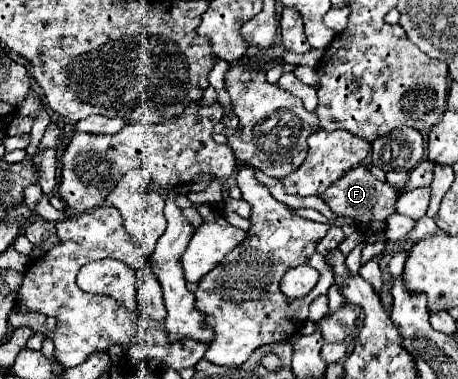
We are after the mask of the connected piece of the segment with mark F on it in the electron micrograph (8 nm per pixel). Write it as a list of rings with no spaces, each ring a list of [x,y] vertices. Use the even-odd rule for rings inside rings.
[[[354,167],[352,171],[344,173],[328,191],[322,195],[326,205],[336,213],[336,215],[348,215],[354,217],[360,225],[358,229],[364,235],[374,235],[386,227],[386,217],[394,213],[394,203],[398,197],[398,189],[392,187],[390,183],[380,183],[376,181],[366,167]]]

